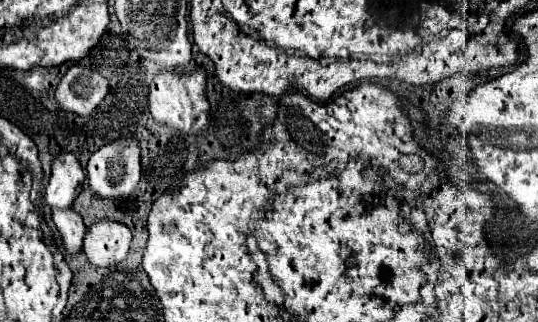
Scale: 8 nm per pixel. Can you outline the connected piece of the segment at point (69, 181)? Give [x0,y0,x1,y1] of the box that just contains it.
[44,153,84,209]

